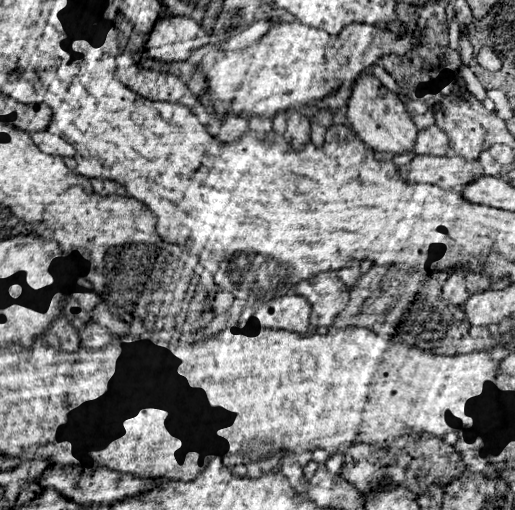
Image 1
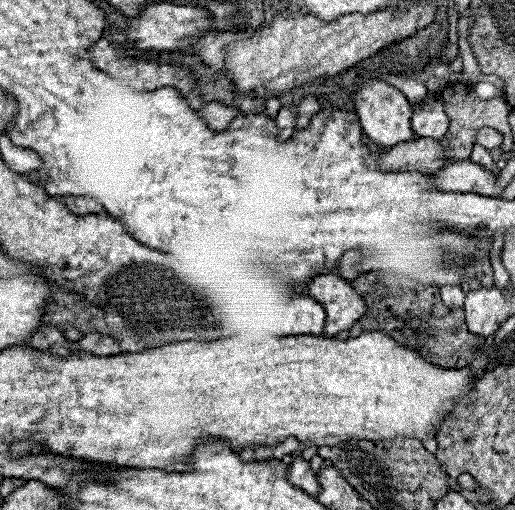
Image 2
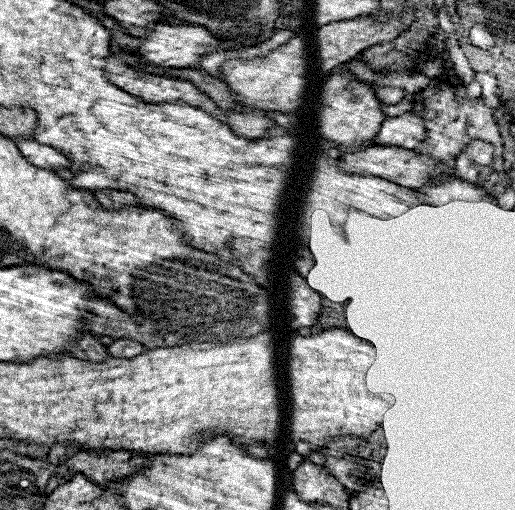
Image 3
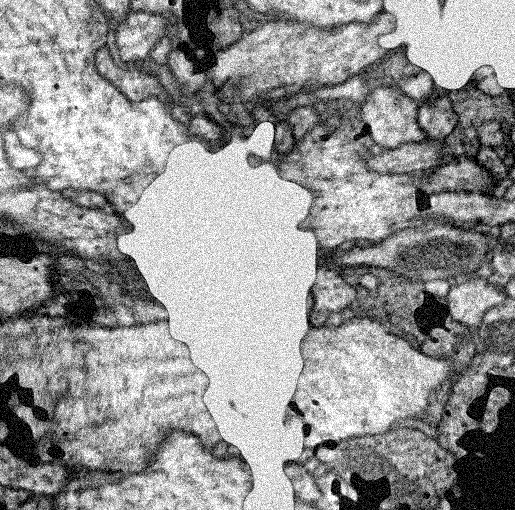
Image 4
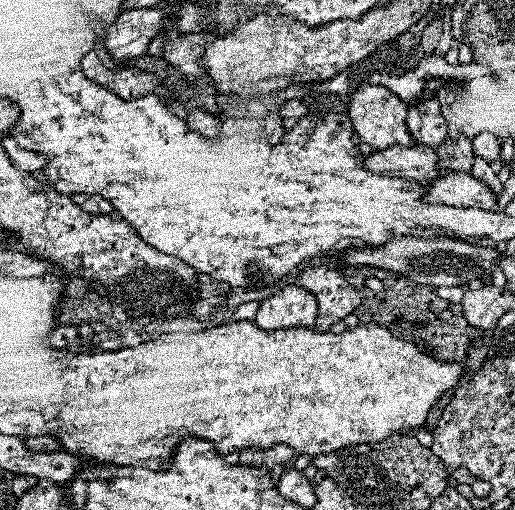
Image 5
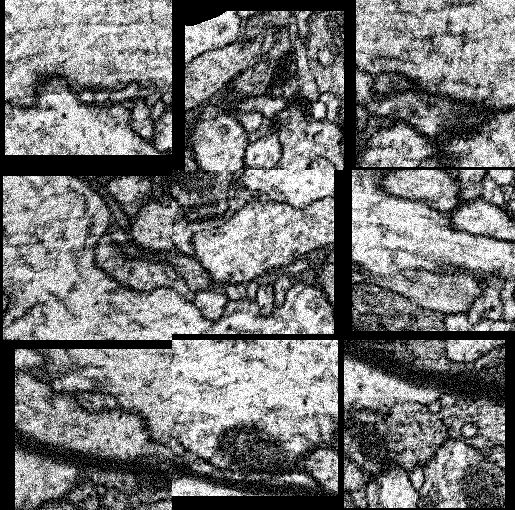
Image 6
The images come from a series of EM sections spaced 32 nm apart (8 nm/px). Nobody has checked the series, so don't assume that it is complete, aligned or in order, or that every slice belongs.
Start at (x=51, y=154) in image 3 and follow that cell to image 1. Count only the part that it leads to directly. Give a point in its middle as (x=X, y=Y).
(x=52, y=145)

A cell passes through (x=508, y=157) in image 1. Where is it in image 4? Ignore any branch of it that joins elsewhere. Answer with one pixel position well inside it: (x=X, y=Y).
(x=491, y=135)

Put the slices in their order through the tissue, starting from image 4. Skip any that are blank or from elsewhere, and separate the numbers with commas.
4, 5, 2, 6, 3, 1

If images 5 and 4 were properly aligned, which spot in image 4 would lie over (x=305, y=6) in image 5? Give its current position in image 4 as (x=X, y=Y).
(x=317, y=13)

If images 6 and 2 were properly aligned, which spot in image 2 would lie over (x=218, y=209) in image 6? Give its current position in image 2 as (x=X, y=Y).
(x=253, y=19)

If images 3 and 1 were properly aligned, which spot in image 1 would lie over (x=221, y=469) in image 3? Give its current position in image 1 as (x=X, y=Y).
(x=218, y=491)

